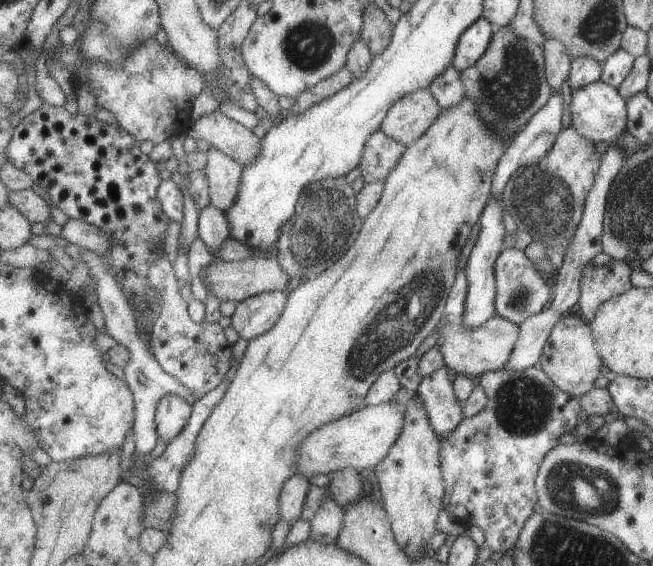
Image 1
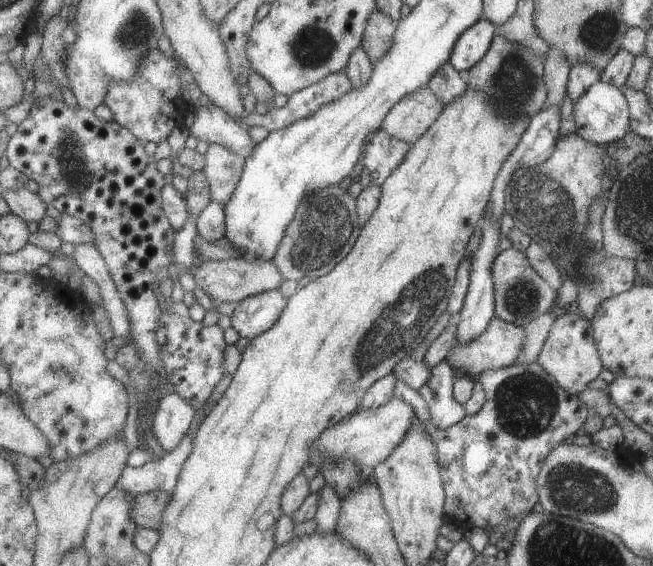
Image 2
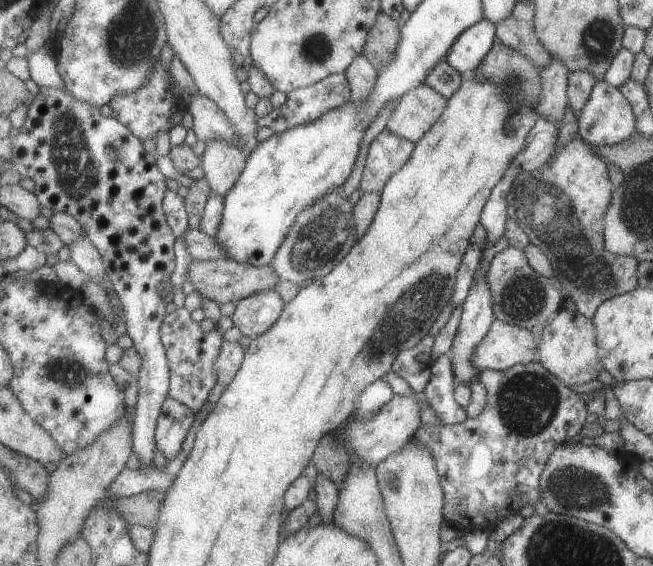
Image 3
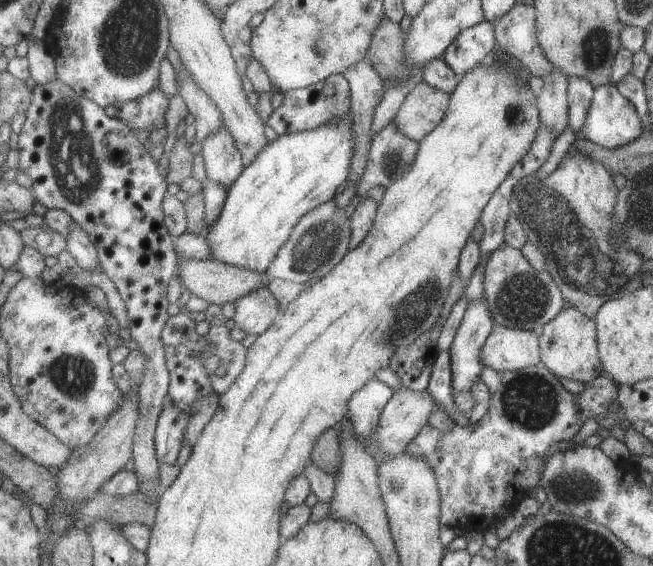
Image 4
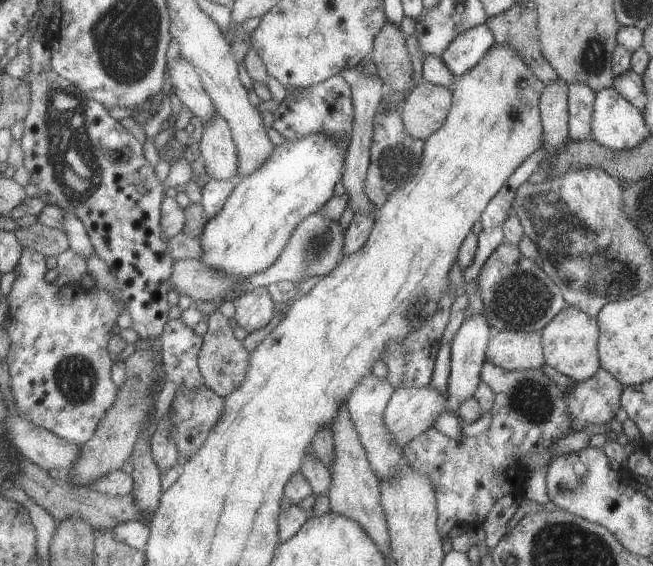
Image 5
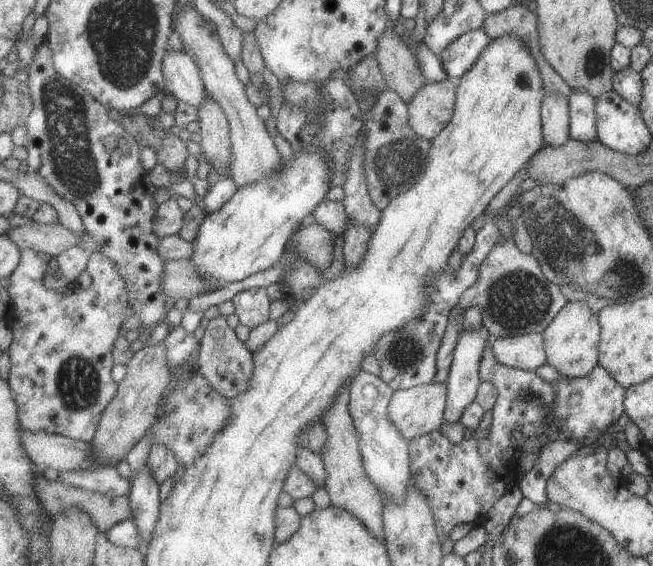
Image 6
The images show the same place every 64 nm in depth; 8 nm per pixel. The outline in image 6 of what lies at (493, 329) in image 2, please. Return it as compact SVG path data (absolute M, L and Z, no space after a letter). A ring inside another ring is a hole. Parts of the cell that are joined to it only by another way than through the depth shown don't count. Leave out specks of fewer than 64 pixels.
M541 333L494 338L492 353L502 365L524 371L535 371L538 366L547 363Z

